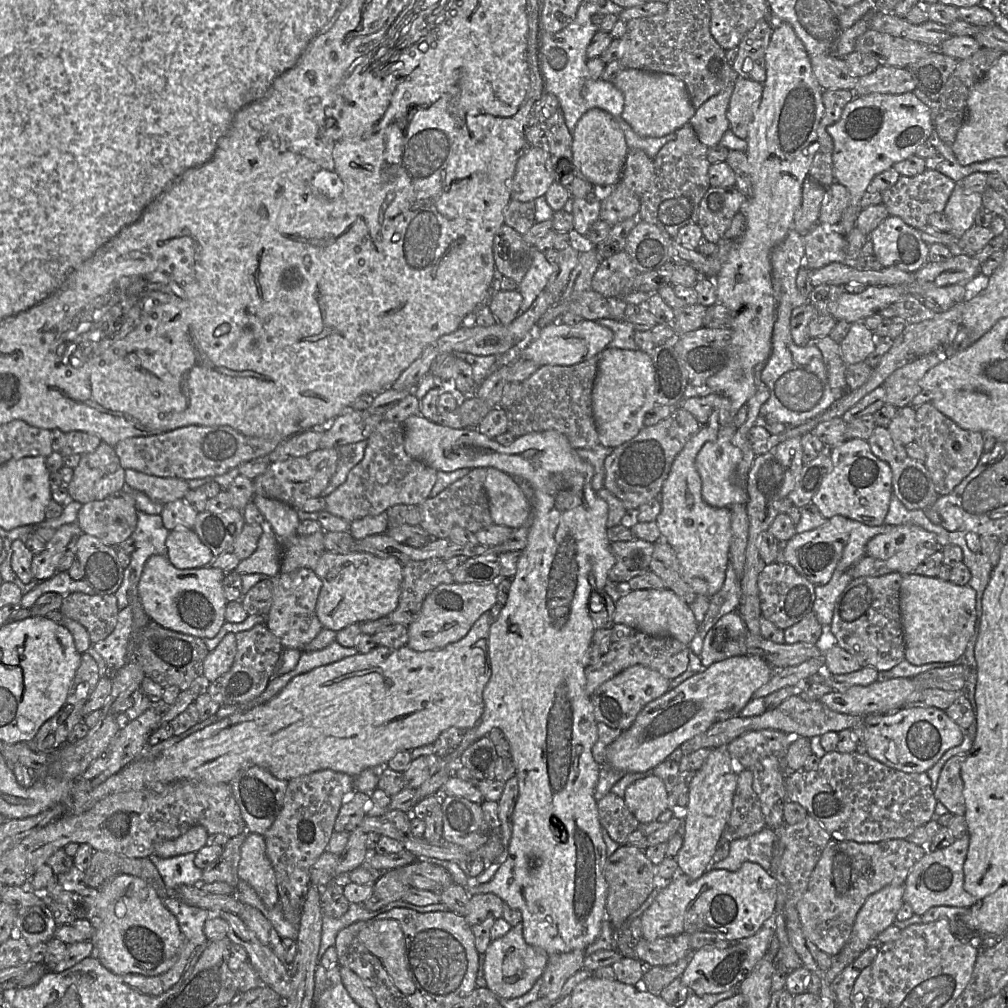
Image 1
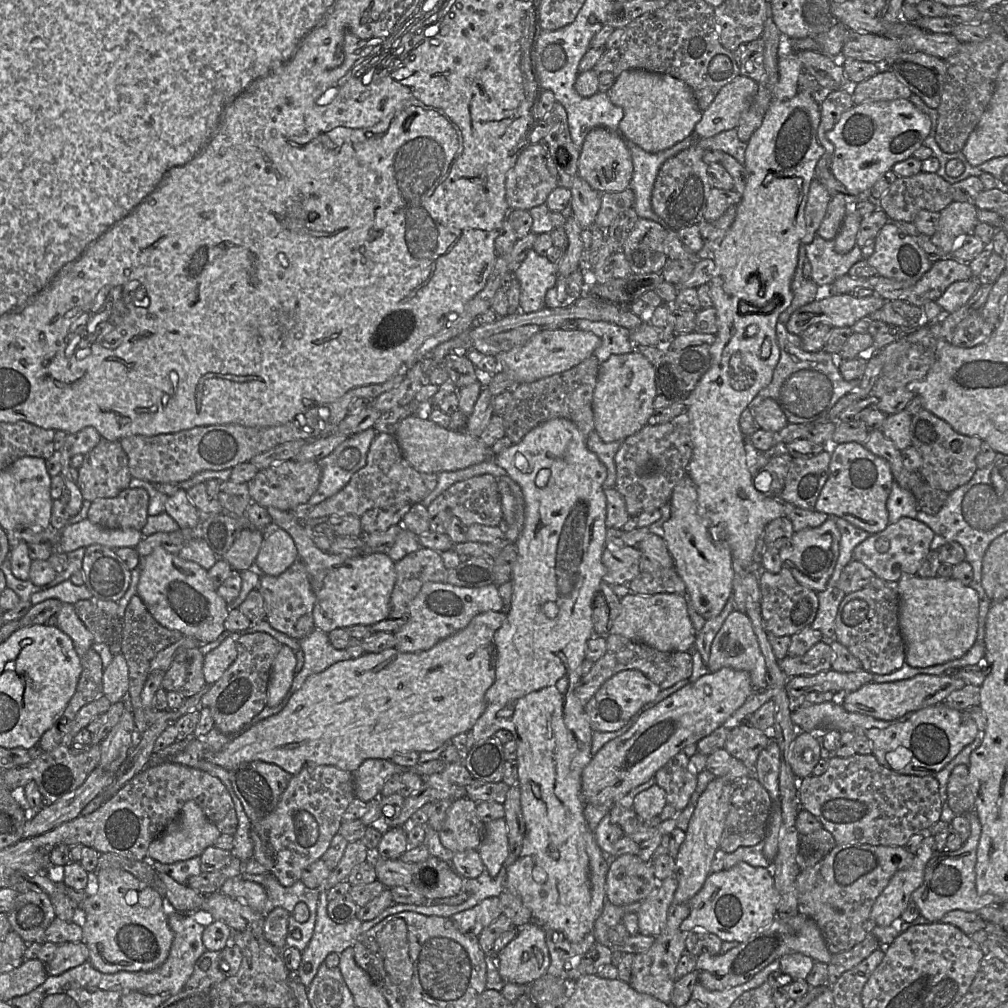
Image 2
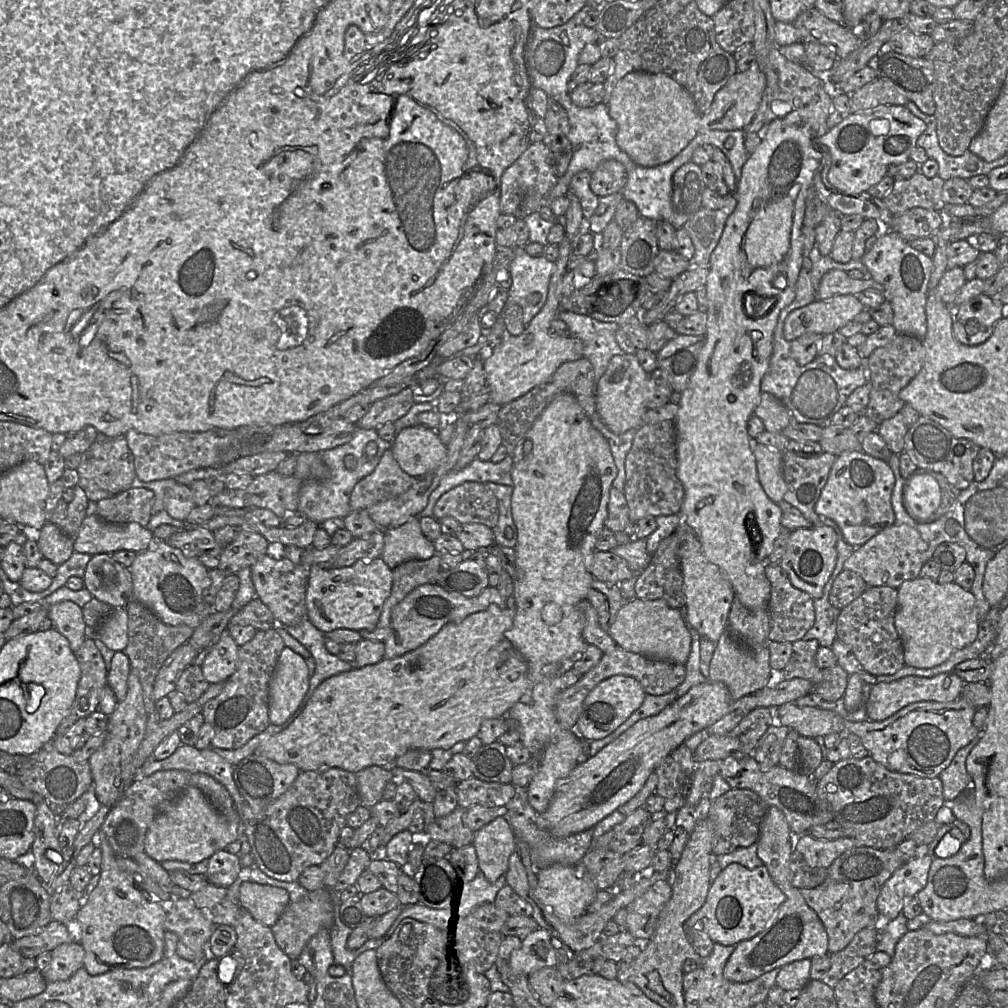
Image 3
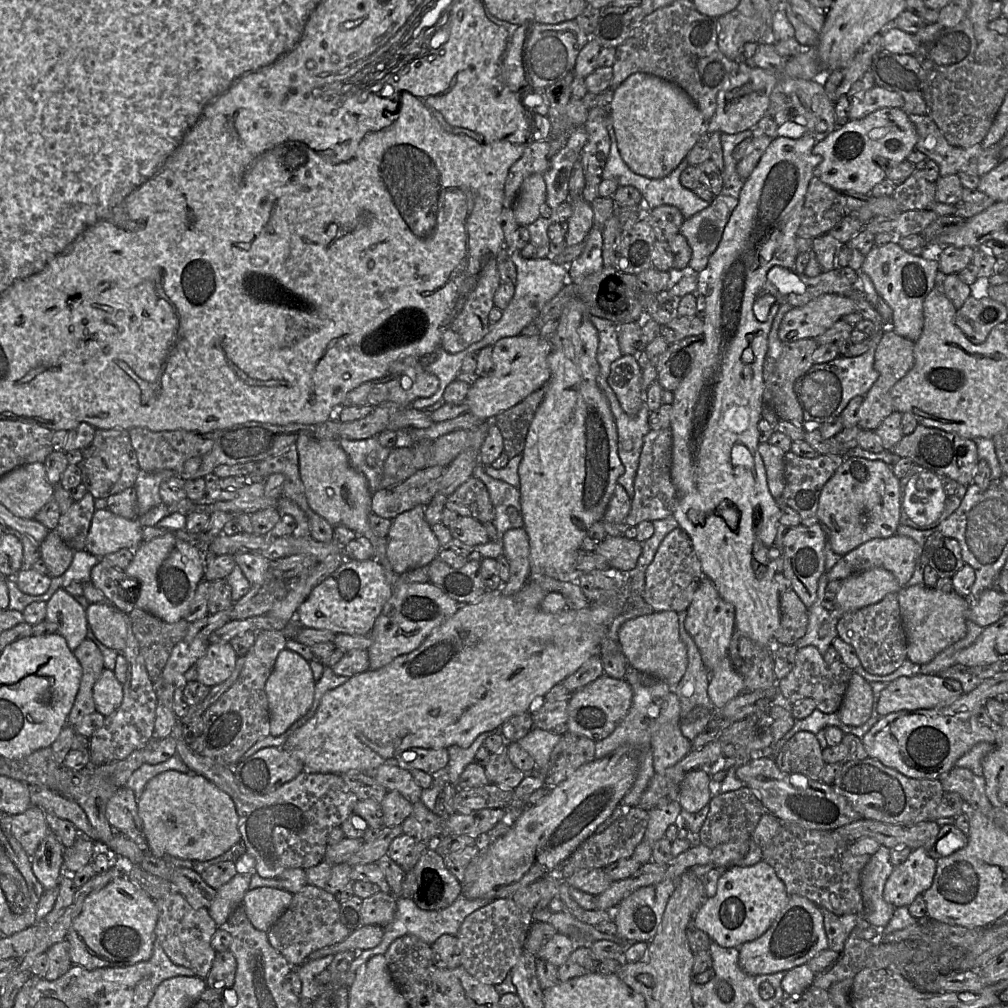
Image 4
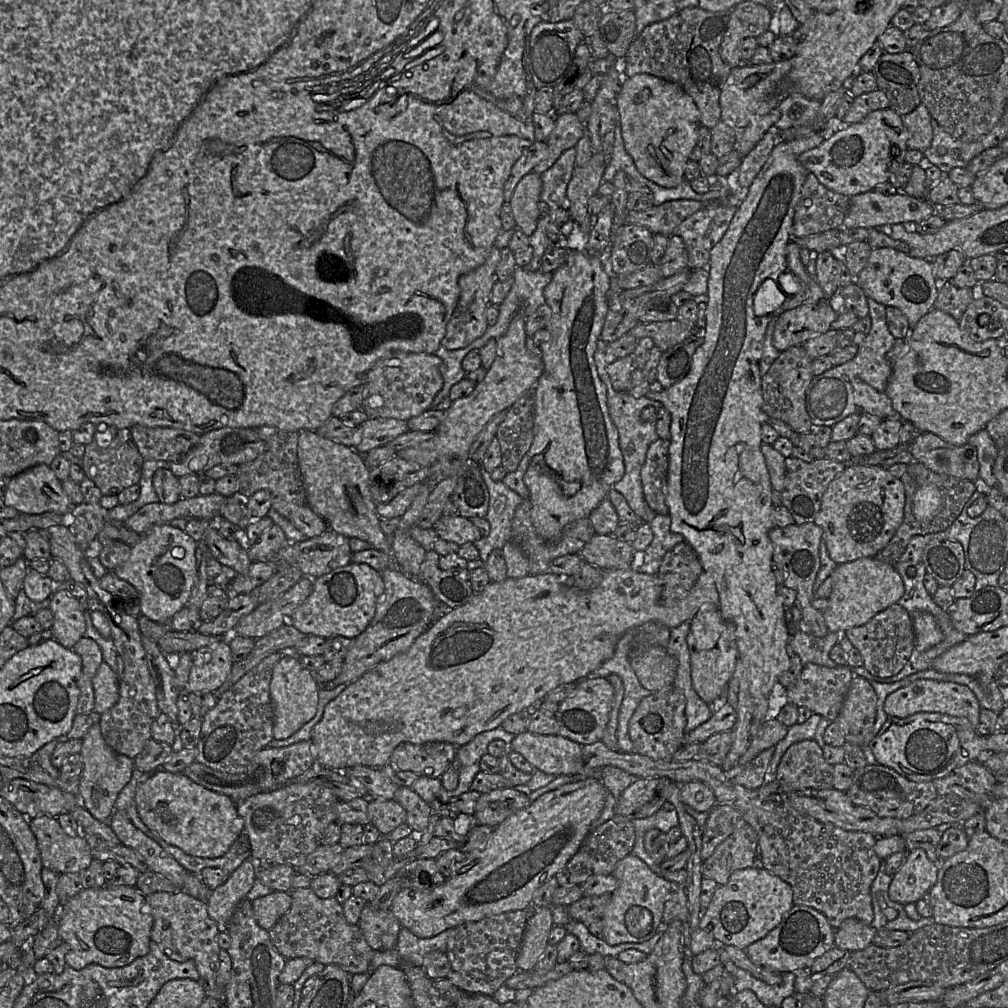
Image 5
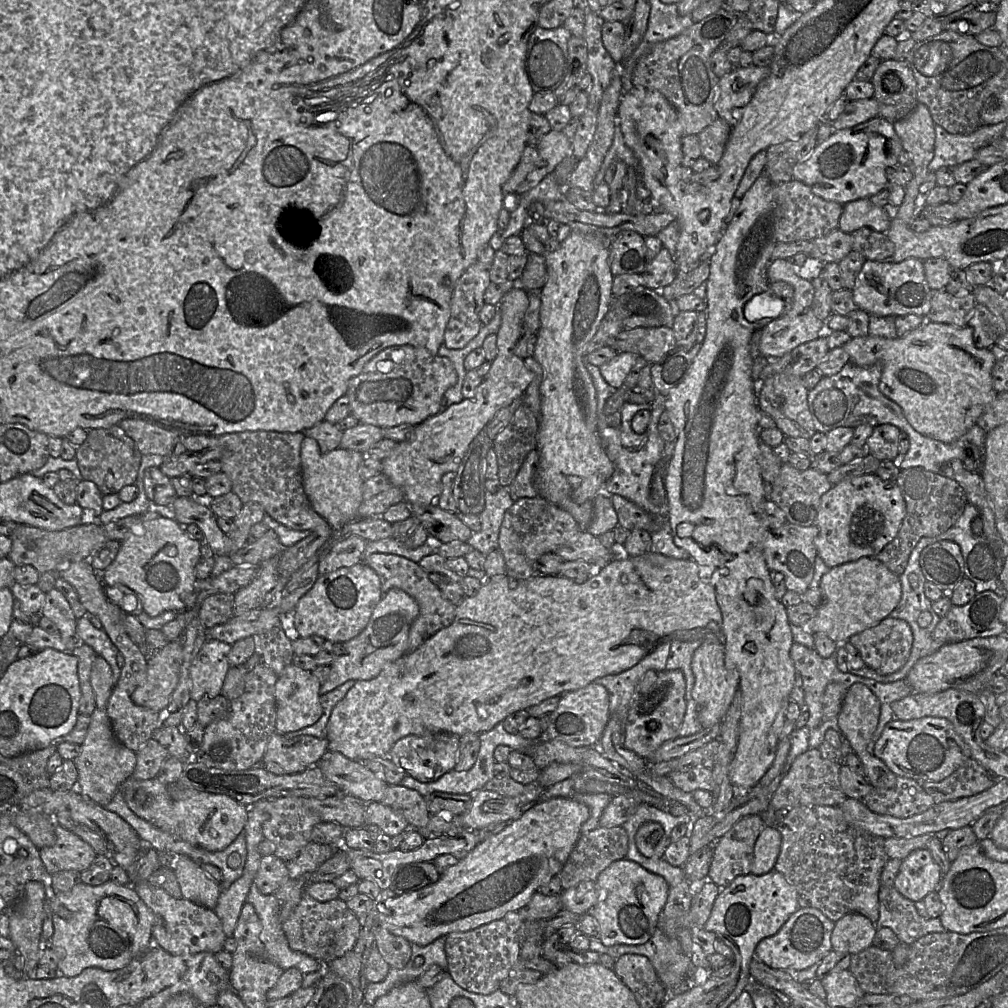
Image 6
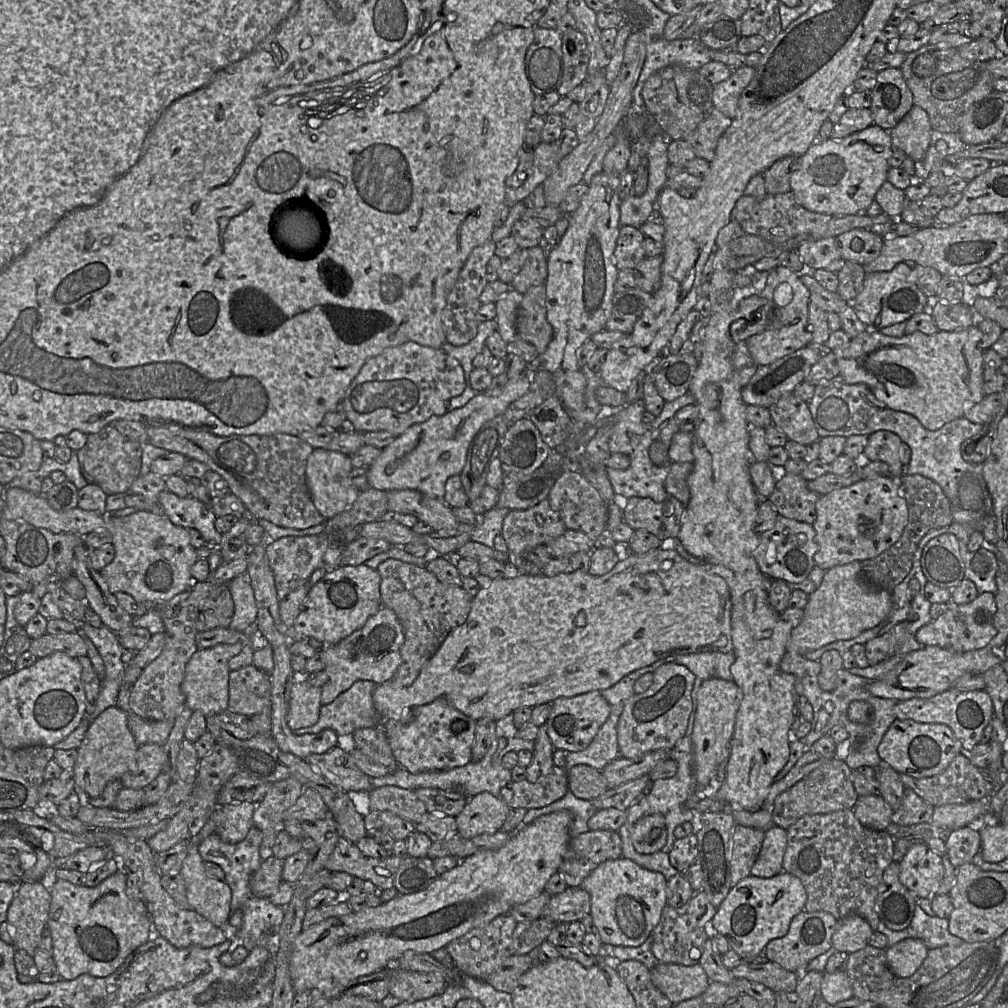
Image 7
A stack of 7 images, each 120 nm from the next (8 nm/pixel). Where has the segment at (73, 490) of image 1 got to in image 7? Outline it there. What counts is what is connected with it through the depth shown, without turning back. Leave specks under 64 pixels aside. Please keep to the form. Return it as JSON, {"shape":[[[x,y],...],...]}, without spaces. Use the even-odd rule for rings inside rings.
{"shape":[[[107,425],[99,432],[88,434],[85,445],[77,451],[80,471],[88,484],[96,484],[107,496],[126,494],[132,483],[139,477],[142,465],[140,443],[121,434],[112,425]]]}

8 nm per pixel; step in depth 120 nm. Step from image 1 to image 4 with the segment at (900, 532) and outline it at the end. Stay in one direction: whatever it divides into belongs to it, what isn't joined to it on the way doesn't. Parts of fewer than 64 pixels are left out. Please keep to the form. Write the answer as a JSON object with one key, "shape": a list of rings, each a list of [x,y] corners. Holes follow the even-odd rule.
{"shape":[[[895,534],[888,538],[874,538],[850,551],[834,565],[828,573],[828,580],[844,580],[856,573],[880,567],[891,572],[901,587],[905,587],[913,575],[919,544],[912,538]]]}

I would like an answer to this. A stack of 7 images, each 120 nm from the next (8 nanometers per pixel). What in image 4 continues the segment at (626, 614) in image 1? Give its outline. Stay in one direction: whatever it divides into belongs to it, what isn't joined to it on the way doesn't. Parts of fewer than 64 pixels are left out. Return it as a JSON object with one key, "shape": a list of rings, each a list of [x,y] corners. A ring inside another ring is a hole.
{"shape":[[[654,611],[625,621],[617,633],[628,664],[671,687],[681,680],[687,667],[687,648],[680,638],[678,614],[676,611]]]}

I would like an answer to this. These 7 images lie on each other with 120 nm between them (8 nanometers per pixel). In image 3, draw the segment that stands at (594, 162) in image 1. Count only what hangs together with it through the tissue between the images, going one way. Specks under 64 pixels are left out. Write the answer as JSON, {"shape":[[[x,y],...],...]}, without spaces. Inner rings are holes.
{"shape":[[[604,160],[591,173],[590,187],[598,197],[621,192],[627,182],[627,172],[622,163]]]}

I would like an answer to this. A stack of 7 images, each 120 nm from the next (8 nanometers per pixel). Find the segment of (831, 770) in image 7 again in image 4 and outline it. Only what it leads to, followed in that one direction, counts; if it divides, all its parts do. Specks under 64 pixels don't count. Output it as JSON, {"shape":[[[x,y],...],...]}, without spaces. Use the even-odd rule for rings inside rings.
{"shape":[[[808,731],[793,735],[773,758],[781,771],[790,775],[802,774],[814,781],[820,781],[820,774],[826,764],[815,734]]]}

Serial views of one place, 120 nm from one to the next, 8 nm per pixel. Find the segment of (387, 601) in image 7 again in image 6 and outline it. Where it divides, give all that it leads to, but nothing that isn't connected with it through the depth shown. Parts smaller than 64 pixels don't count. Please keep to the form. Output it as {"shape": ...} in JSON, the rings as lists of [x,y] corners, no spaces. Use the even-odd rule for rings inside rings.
{"shape":[[[384,553],[370,554],[365,563],[378,574],[383,594],[392,588],[398,588],[410,595],[419,606],[419,614],[409,631],[408,651],[417,649],[437,631],[451,625],[455,618],[456,605],[443,597],[439,588],[430,580],[428,573],[419,563],[400,555]]]}

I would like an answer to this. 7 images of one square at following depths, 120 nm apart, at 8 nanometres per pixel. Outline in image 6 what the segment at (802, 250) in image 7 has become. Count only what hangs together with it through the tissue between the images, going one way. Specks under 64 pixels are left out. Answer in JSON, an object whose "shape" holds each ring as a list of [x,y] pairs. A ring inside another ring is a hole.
{"shape":[[[839,229],[830,232],[824,237],[812,240],[812,250],[808,254],[824,264],[838,263],[853,249],[851,233]]]}

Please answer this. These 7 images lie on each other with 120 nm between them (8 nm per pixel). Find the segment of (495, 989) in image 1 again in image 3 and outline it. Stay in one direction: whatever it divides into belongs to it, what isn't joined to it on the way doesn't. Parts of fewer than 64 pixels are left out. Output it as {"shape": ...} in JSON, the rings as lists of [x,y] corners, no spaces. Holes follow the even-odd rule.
{"shape":[[[539,928],[528,934],[519,949],[514,950],[509,959],[513,973],[530,976],[543,968],[557,968],[558,954],[551,942],[549,931]]]}

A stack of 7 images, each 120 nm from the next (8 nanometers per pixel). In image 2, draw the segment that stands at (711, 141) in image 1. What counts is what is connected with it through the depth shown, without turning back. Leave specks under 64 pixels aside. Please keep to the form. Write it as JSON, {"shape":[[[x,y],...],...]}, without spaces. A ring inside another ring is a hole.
{"shape":[[[739,75],[724,85],[696,124],[697,138],[711,138],[723,131],[736,129],[741,114],[748,109],[757,93],[758,83]]]}

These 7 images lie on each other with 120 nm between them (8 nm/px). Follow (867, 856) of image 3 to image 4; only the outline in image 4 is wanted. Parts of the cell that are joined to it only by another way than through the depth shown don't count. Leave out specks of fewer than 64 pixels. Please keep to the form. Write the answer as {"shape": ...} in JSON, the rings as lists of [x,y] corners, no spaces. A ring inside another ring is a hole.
{"shape":[[[820,907],[828,940],[828,949],[842,952],[852,930],[862,922],[862,914],[836,915]]]}

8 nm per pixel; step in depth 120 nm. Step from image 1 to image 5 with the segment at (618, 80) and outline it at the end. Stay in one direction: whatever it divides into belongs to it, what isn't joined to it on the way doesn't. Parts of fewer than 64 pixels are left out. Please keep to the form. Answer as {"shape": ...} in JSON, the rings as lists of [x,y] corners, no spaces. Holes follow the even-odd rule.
{"shape":[[[637,74],[623,79],[617,109],[624,148],[638,172],[663,188],[674,188],[682,183],[686,163],[702,126],[693,99],[673,82],[649,74]]]}

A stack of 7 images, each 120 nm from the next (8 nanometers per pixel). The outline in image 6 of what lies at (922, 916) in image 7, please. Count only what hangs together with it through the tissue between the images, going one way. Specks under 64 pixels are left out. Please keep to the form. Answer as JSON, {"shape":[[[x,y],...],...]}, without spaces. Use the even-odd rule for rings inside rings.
{"shape":[[[894,886],[880,887],[879,918],[875,927],[877,930],[890,928],[900,943],[908,945],[929,933],[946,931],[939,917],[930,919],[921,917],[915,903],[902,896]]]}

